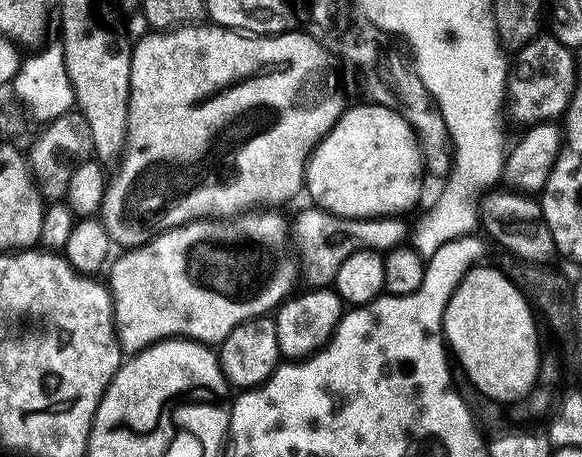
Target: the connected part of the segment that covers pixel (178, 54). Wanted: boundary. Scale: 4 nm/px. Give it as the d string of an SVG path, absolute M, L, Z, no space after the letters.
M191 23L188 25L179 25L177 29L168 29L165 31L150 31L147 32L147 37L142 37L133 46L130 55L130 101L126 104L126 141L123 143L121 154L117 158L116 165L118 170L113 174L109 174L106 190L104 191L104 199L100 210L100 220L102 226L106 229L106 234L110 236L111 242L115 246L122 245L123 250L136 249L139 245L148 243L164 229L176 229L179 225L187 225L189 221L205 221L207 219L229 219L237 217L239 213L248 213L251 211L261 210L263 207L282 207L289 197L294 197L304 189L304 178L306 176L306 162L309 161L314 148L322 142L328 135L328 131L337 121L342 118L344 110L347 108L348 100L342 94L342 89L338 86L338 69L336 58L333 53L325 49L315 37L311 37L309 32L294 33L295 31L278 31L273 35L254 35L258 37L245 37L245 32L237 29L225 29L222 25L213 23Z

